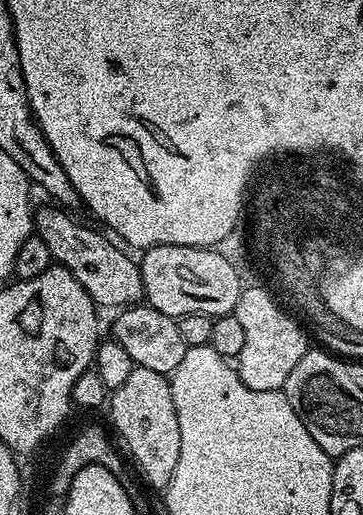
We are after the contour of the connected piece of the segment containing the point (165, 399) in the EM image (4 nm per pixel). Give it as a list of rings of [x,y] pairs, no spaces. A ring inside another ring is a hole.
[[[133,367],[126,382],[122,382],[122,386],[118,386],[111,393],[111,408],[112,424],[120,431],[120,436],[128,447],[127,455],[130,460],[132,455],[131,463],[139,479],[152,488],[167,489],[170,478],[174,478],[174,466],[178,466],[180,449],[178,414],[174,410],[169,377],[163,372]]]

